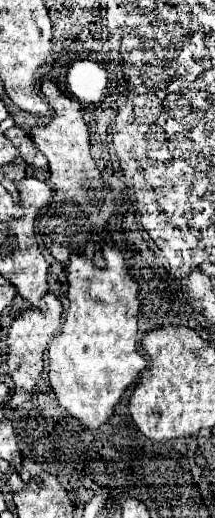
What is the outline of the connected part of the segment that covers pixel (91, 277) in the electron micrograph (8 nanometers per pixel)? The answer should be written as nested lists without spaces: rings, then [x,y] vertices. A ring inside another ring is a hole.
[[[113,243],[103,245],[103,259],[105,267],[97,267],[89,257],[79,257],[79,255],[71,255],[69,261],[65,263],[67,281],[69,281],[69,291],[67,291],[69,309],[61,333],[49,343],[47,349],[49,381],[51,389],[57,395],[59,405],[71,411],[73,417],[79,419],[89,429],[99,429],[99,425],[109,421],[113,407],[119,403],[125,389],[131,383],[135,383],[135,379],[147,365],[145,357],[137,351],[139,287],[131,277],[133,271],[127,267],[123,251]]]

